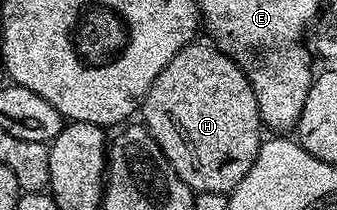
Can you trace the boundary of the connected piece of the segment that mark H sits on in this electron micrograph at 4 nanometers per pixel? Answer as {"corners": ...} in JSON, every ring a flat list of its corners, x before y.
{"corners":[[201,43,188,44,163,66,145,95,143,123,175,174,194,193,228,194,251,170,261,148,263,125,255,90,244,68,212,43]]}

